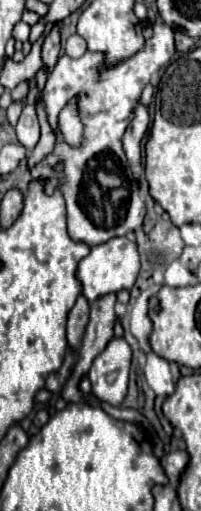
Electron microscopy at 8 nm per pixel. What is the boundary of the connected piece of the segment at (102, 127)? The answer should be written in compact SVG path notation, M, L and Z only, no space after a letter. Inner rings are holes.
M154 24L154 36L146 40L144 48L140 52L136 52L134 56L120 60L118 64L112 66L104 66L104 54L100 52L86 52L82 58L70 58L70 56L60 56L58 64L54 66L54 70L48 76L46 88L42 92L42 100L46 104L46 114L48 114L48 122L54 130L58 130L58 114L60 110L70 102L70 100L78 100L78 116L84 124L84 136L82 142L72 148L68 144L64 144L64 140L58 136L56 148L50 156L46 156L42 162L38 162L32 168L32 178L44 182L44 192L48 196L52 196L52 192L60 190L64 200L66 200L66 208L68 208L68 234L76 240L76 242L84 242L90 248L94 248L96 244L104 244L104 240L112 240L112 236L126 236L130 232L136 232L138 228L142 228L144 222L144 200L138 194L138 186L136 180L132 176L130 164L124 156L122 150L122 134L126 130L126 126L130 124L132 116L134 116L134 106L144 90L144 86L150 82L150 76L154 72L160 71L166 67L175 54L174 28L168 24ZM56 164L62 164L62 174L58 174L54 170Z

